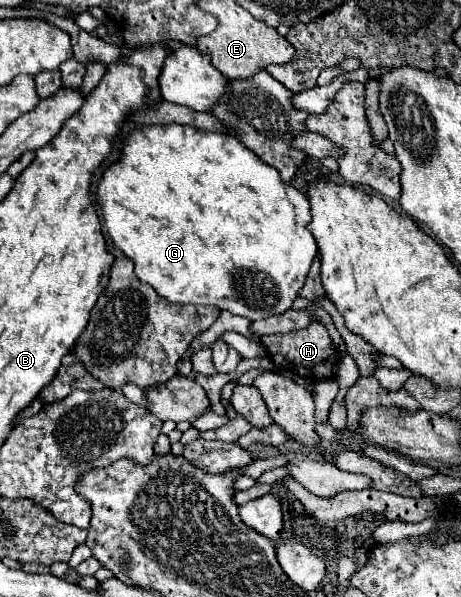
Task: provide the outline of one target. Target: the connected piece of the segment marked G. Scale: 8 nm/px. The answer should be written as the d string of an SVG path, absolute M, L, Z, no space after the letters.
M178 124L168 126L138 126L134 128L122 142L122 154L118 162L110 164L98 186L96 186L96 202L104 214L104 226L108 236L114 240L116 248L120 248L136 266L136 276L140 282L150 284L158 296L168 302L180 304L210 304L220 310L228 310L232 314L244 316L248 320L268 318L272 314L286 312L298 296L298 290L304 286L310 264L318 252L312 232L308 230L310 222L310 202L304 194L300 194L294 186L286 186L280 178L280 172L268 164L264 164L250 148L240 144L236 138L222 132L198 132L198 128L186 128Z

